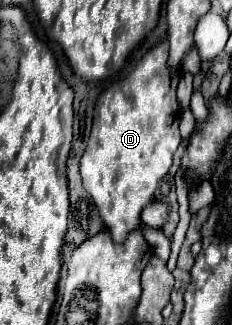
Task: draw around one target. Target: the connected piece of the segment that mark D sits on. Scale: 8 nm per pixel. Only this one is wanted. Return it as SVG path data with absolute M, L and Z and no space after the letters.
M162 40L158 46L152 46L124 76L122 82L116 82L112 84L104 94L100 94L98 102L96 102L96 108L94 108L94 122L92 122L92 130L90 130L90 136L88 136L88 144L86 144L86 150L84 150L84 156L80 160L80 176L82 176L82 184L84 188L88 190L88 194L94 198L96 202L96 208L100 210L100 216L106 224L106 228L110 230L112 234L112 240L116 242L124 242L126 234L134 228L140 226L140 212L144 210L144 206L148 206L152 202L152 194L154 190L160 186L162 178L166 176L170 164L172 164L172 156L174 152L178 150L182 138L180 138L180 132L178 132L178 120L180 120L180 106L178 106L178 100L176 100L176 78L172 76L172 70L168 68L168 42Z

